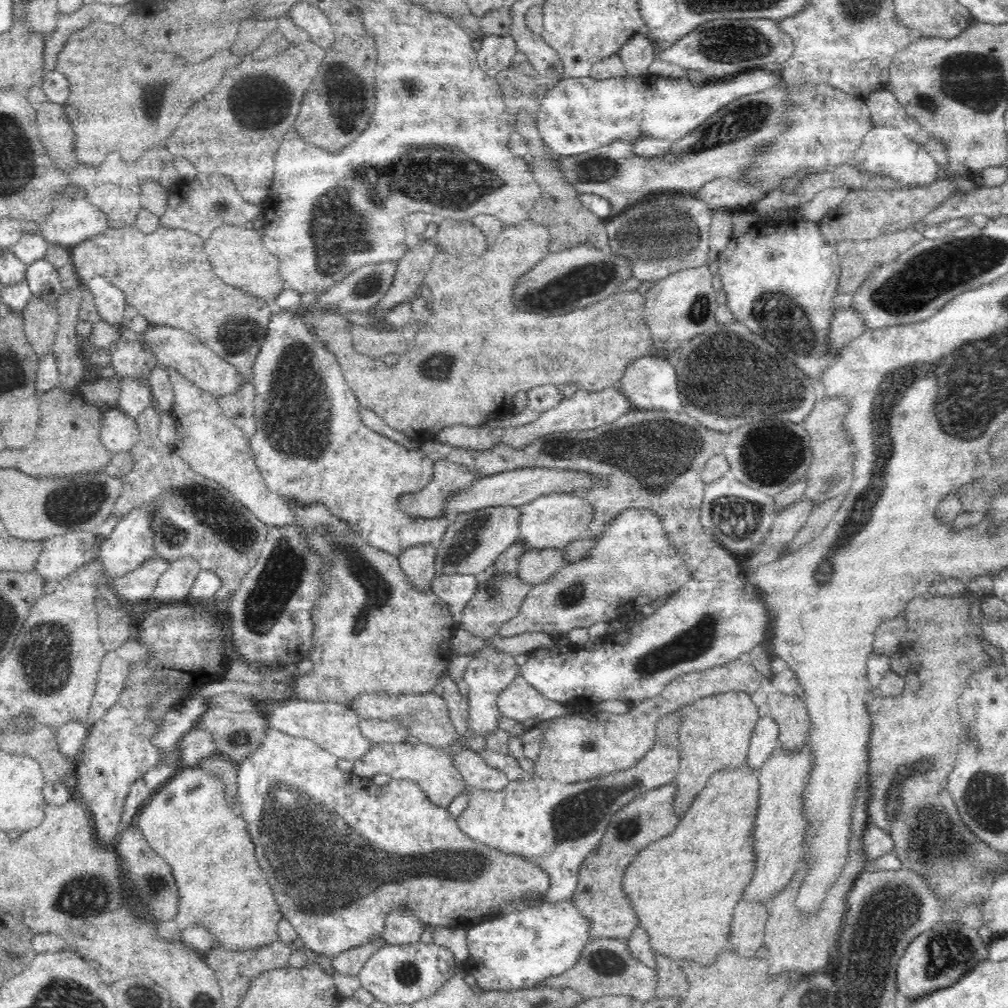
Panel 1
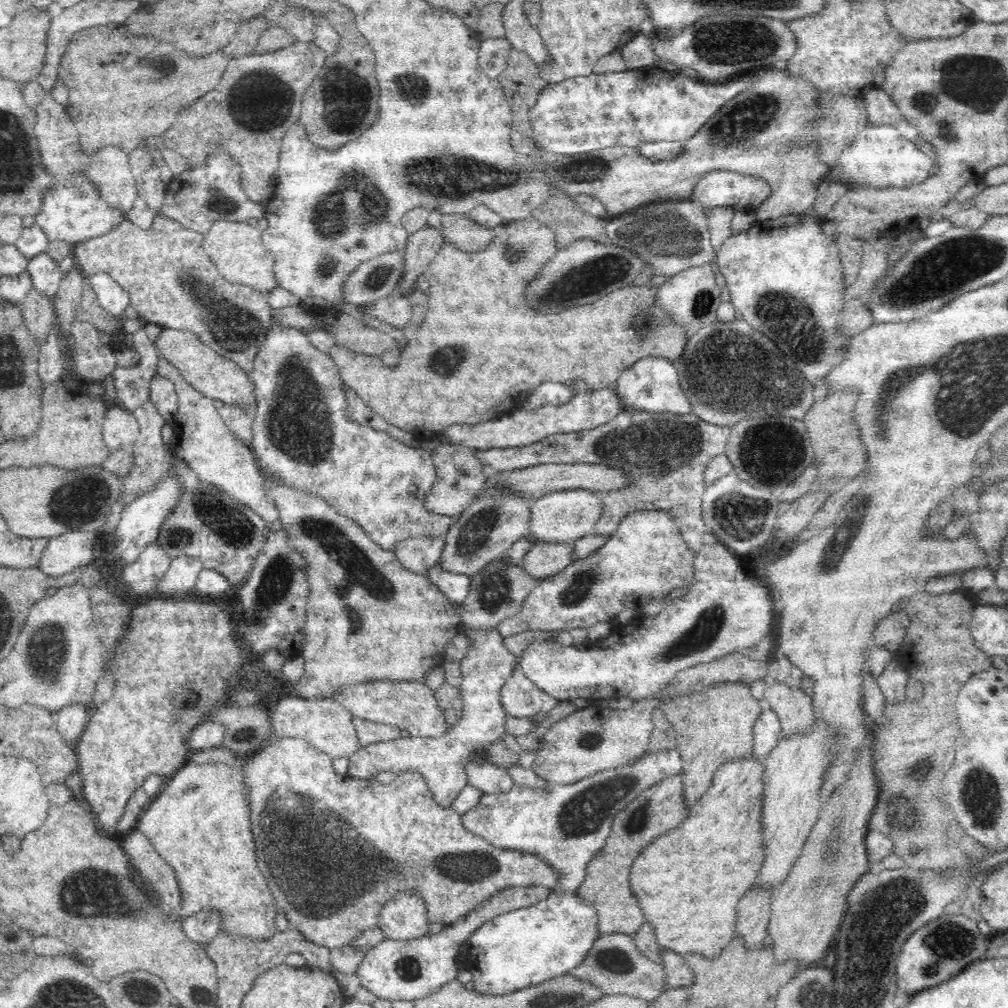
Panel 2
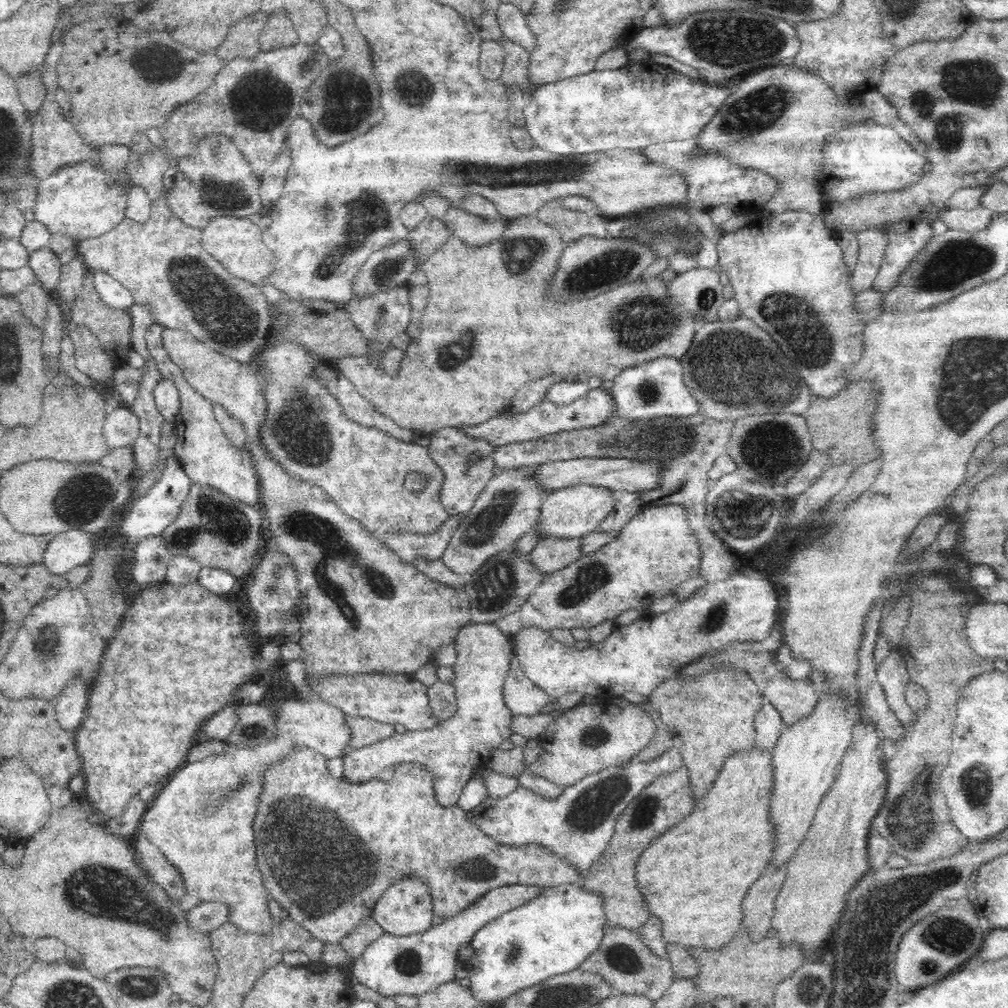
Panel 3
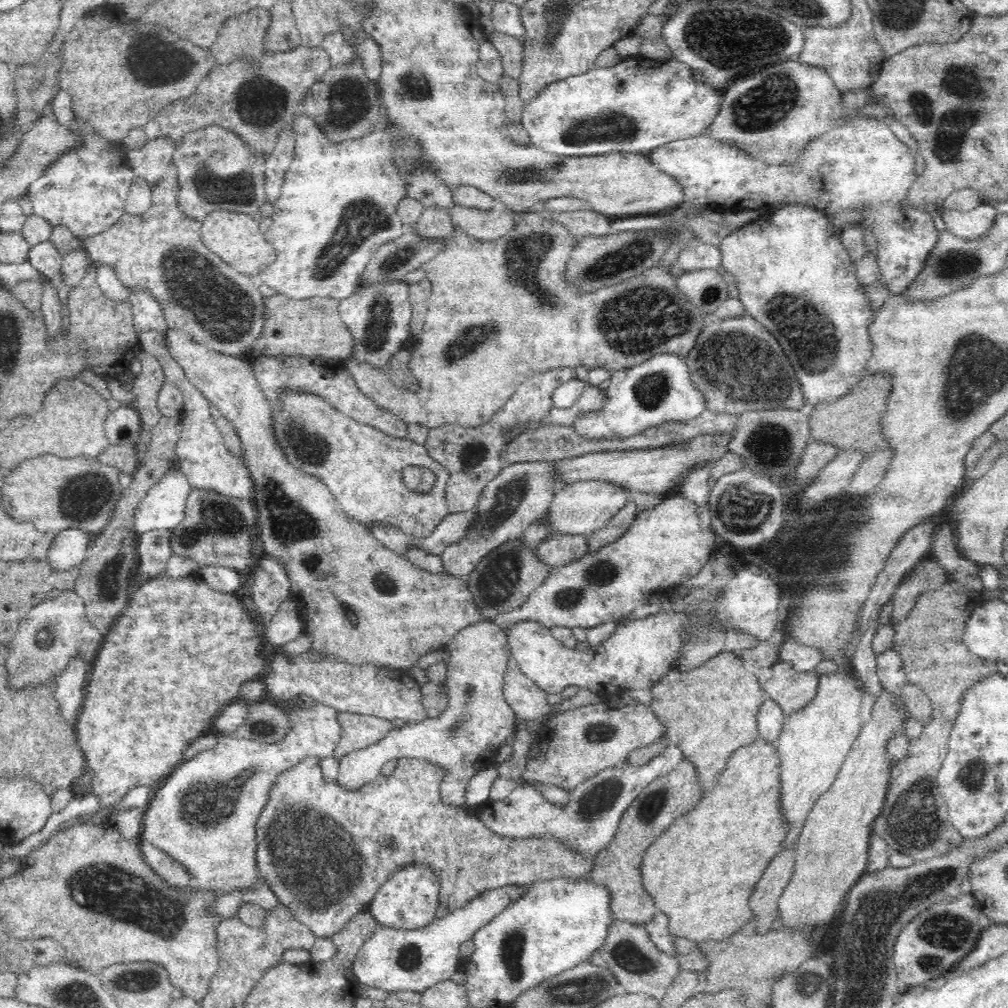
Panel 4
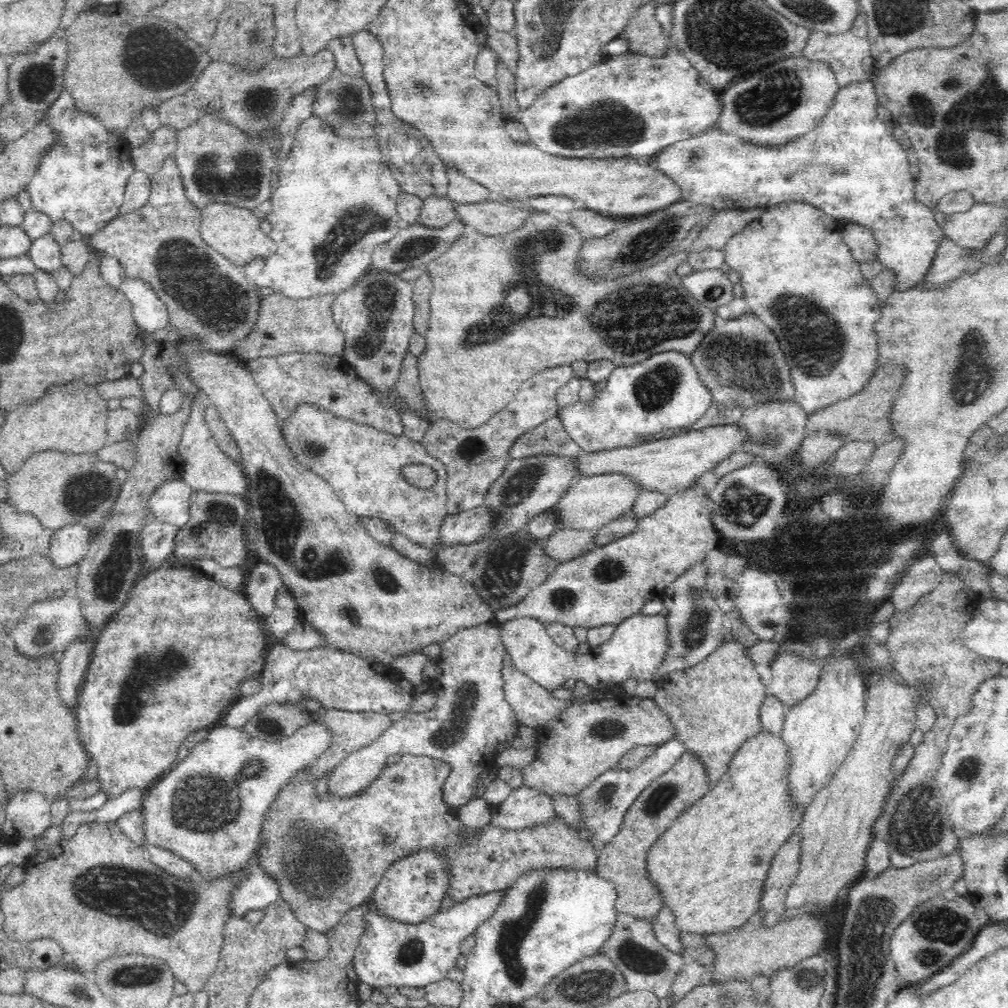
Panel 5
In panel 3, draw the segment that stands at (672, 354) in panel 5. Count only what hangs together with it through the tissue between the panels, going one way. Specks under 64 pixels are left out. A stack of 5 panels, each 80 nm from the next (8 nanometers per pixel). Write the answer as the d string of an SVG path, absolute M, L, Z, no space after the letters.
M661 357L628 367L614 378L613 387L609 390L614 399L612 418L648 420L664 416L692 417L699 413L699 404L683 383L683 370L676 358Z

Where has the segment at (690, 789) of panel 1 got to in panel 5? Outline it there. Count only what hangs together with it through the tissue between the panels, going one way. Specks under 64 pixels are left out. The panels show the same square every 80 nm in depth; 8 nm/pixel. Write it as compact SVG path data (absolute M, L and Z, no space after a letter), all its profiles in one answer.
M734 639L722 642L704 662L684 670L668 673L656 679L656 694L653 701L665 712L675 728L674 739L679 740L706 767L706 777L710 786L728 772L736 751L763 730L760 724L760 706L766 696L767 685L762 684L754 661L747 655L748 646Z

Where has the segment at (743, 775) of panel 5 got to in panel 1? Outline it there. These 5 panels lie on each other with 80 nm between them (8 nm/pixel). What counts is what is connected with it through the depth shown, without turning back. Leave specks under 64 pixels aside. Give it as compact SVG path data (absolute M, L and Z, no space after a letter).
M746 763L742 769L727 769L715 773L706 788L696 796L690 810L684 814L676 830L643 848L627 866L623 887L631 907L635 910L641 928L644 928L652 944L652 950L673 960L692 960L709 965L728 944L730 922L740 894L752 880L754 870L754 848L752 828L760 798L760 772Z

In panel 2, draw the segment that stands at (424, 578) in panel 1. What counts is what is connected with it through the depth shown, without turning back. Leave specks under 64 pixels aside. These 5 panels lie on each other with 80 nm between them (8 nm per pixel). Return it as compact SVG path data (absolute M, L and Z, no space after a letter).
M445 536L406 538L394 548L400 564L416 574L428 577L429 570L439 564Z

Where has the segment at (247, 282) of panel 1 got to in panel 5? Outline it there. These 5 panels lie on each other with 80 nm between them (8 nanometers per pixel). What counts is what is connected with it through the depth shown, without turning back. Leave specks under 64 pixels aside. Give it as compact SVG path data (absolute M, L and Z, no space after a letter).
M212 202L208 208L204 208L200 232L202 232L202 238L206 244L210 244L216 252L226 256L236 266L246 266L246 264L254 262L256 258L272 256L277 250L276 243L260 230L258 218L250 210L236 208L231 204Z

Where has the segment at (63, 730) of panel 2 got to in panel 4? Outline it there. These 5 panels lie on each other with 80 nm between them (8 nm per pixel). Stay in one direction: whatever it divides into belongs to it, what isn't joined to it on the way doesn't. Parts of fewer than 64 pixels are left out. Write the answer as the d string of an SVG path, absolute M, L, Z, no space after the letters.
M74 656L62 676L57 679L53 695L59 704L62 718L74 725L84 704L86 682L89 678L90 667L81 656Z

